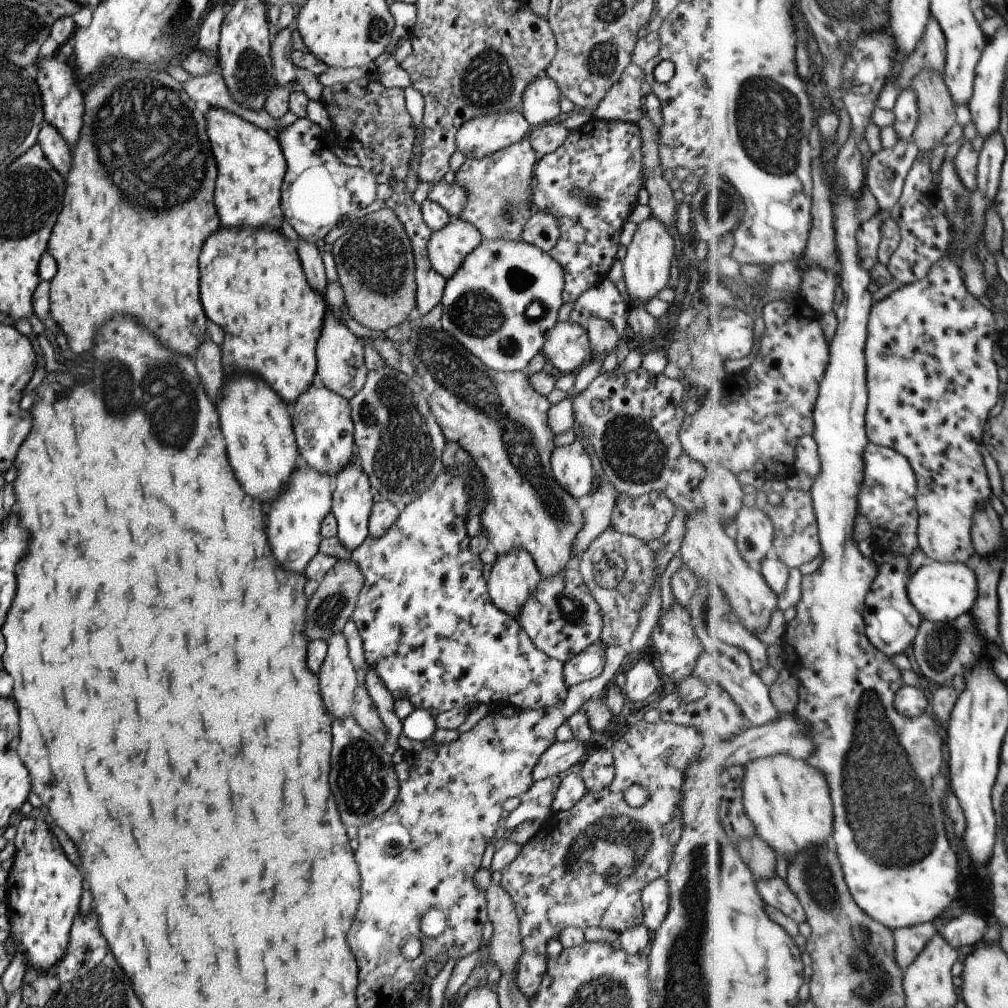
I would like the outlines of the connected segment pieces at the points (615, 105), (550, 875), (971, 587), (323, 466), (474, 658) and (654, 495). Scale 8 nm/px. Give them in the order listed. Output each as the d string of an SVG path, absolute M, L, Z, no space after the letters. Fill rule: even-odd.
M631 62L621 74L620 80L614 83L599 102L593 116L604 121L622 120L637 124L644 113L644 80L643 67Z
M644 719L630 726L630 729L611 746L615 768L614 780L600 792L586 794L570 810L551 812L536 831L536 834L522 845L516 858L501 870L501 887L514 901L520 922L522 956L514 970L514 980L526 998L534 998L540 982L548 968L546 944L570 926L583 931L588 926L608 928L612 932L624 932L644 922L641 892L652 880L666 876L674 848L682 832L682 784L686 768L705 753L708 739L692 726L677 725L659 721L647 723ZM640 778L648 778L649 802L641 808L632 808L624 802L624 792L636 786Z
M932 560L909 578L909 595L925 620L949 623L973 612L980 596L980 577L969 564Z
M318 380L310 384L306 392L296 398L294 414L290 416L299 450L299 464L306 464L308 468L336 477L338 470L350 464L356 455L354 440L354 423L351 416L349 401L324 388Z
M452 466L445 470L432 482L432 486L413 500L398 515L394 526L382 536L382 538L366 538L356 550L352 551L351 560L358 564L358 568L364 574L364 588L360 592L356 608L353 610L351 619L358 627L358 632L364 646L364 656L367 666L374 668L374 672L378 674L378 678L386 684L386 688L390 690L394 702L396 700L408 700L415 709L427 709L433 713L444 712L452 708L474 708L480 704L494 705L506 704L506 706L516 706L516 708L538 710L539 708L556 708L560 704L564 704L566 696L568 696L569 688L564 681L562 663L556 658L548 656L542 652L526 634L524 627L515 619L514 616L508 616L506 612L498 610L493 605L488 594L487 581L482 576L482 567L484 563L480 557L470 552L468 544L470 544L471 536L468 535L466 528L468 516L468 504L472 500L472 478L470 478L470 468L468 466Z
M652 491L638 498L620 495L612 511L611 526L644 543L660 540L675 509L667 493Z

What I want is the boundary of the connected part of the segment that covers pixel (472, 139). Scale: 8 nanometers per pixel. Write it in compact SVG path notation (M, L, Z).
M522 110L492 112L468 120L456 132L457 149L467 159L486 158L520 142L530 130Z

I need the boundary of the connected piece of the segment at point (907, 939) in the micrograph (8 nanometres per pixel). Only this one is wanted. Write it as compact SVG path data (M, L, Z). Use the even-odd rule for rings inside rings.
M933 922L898 930L896 932L898 964L905 970L910 968L938 934L938 928Z

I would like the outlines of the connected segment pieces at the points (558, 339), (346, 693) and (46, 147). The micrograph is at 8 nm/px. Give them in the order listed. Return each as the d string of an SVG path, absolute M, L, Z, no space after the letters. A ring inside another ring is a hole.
M570 321L556 322L556 326L546 332L542 353L562 374L578 372L594 359L588 330Z
M342 632L332 634L327 654L317 673L324 708L336 720L346 720L353 711L354 691L358 688L356 669Z
M44 122L38 133L37 143L42 147L50 166L56 172L60 172L65 179L72 165L71 148L66 144L66 140L60 136L58 128Z

